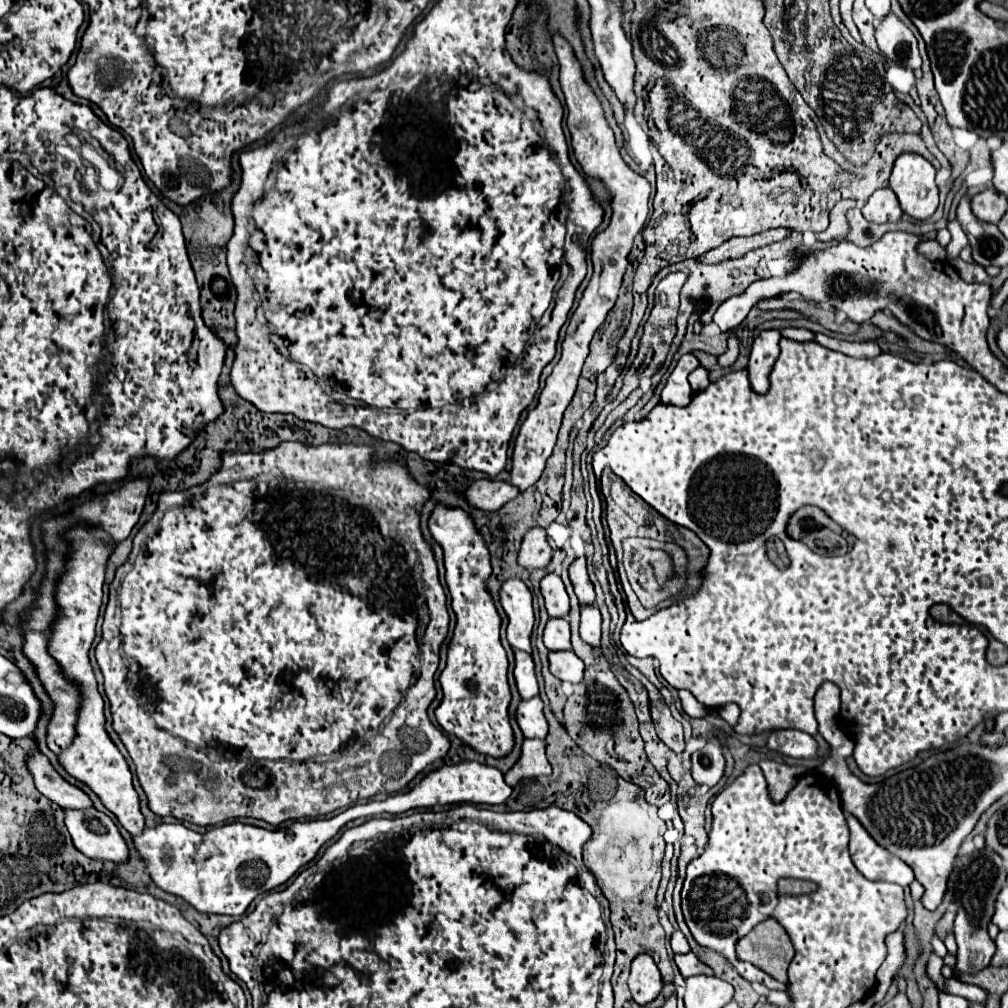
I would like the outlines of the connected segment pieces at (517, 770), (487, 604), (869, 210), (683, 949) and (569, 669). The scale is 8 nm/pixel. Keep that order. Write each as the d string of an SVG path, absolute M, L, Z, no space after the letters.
M523 739L519 761L505 773L507 785L515 787L521 779L533 779L539 775L551 775L551 765L545 757L545 741Z
M437 505L429 519L429 529L445 551L447 587L457 615L455 633L449 643L447 667L439 679L443 687L443 703L435 709L435 715L447 733L457 735L475 751L503 757L513 749L513 731L507 715L511 693L507 685L507 655L499 641L501 619L485 589L485 579L491 573L489 551L483 537L475 531L471 517L463 509Z
M879 189L875 191L867 205L863 207L863 217L867 221L873 221L873 223L889 223L889 221L899 221L903 211L899 207L899 201L895 197L895 193L891 189Z
M673 931L671 949L673 949L673 953L689 953L689 943L681 931Z
M549 651L551 673L569 683L579 683L583 679L583 661L573 651Z

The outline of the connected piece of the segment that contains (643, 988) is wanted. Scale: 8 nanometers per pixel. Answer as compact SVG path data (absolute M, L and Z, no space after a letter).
M643 953L635 957L629 975L629 989L637 1005L647 1005L661 993L663 989L661 973L649 955Z

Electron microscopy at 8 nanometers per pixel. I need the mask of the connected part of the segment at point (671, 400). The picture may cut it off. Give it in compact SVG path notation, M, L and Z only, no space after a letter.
M691 353L683 355L667 379L667 385L661 393L661 403L675 405L675 407L687 407L691 403L691 397L693 397L693 391L689 387L687 377L697 367L699 367L699 361Z

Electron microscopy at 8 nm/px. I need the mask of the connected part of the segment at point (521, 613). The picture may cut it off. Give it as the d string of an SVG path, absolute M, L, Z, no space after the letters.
M507 579L499 589L501 607L509 617L507 639L511 647L531 653L531 631L533 631L533 607L531 591L521 579Z

